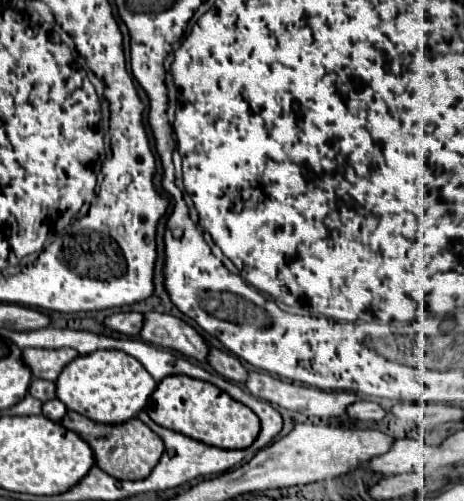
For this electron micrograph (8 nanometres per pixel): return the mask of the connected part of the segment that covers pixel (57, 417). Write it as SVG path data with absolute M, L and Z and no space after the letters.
M51 399L43 403L43 415L51 421L61 421L65 413L67 413L67 407L59 399Z

